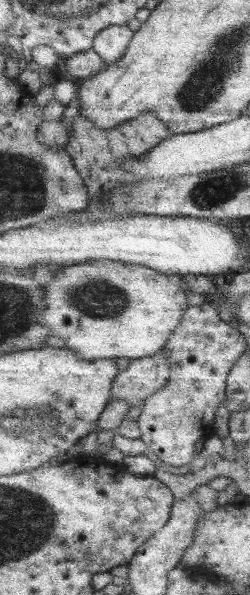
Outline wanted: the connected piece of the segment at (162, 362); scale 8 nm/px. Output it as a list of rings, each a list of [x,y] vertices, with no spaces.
[[[164,349],[150,357],[131,360],[115,379],[113,399],[126,400],[131,406],[142,406],[145,399],[160,391],[171,376],[171,361]]]

